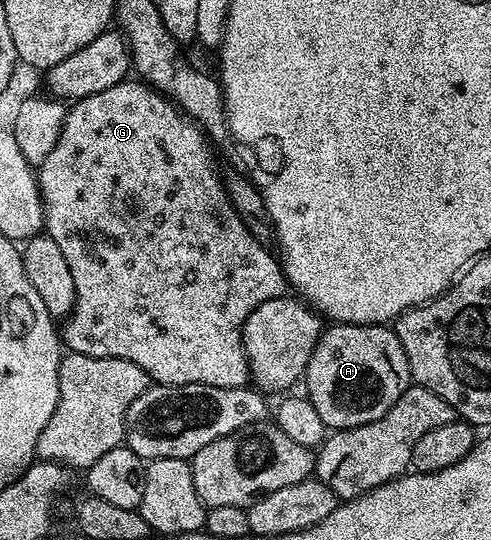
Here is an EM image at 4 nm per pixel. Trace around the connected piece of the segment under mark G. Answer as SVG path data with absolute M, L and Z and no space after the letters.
M125 80L106 88L106 92L94 92L94 96L75 99L67 107L62 132L54 152L38 167L40 201L44 203L44 227L48 237L58 244L66 264L70 264L70 276L74 276L76 303L71 314L62 322L62 342L73 354L102 356L130 360L138 364L153 383L162 386L206 384L214 388L238 388L248 386L248 357L242 344L242 332L246 316L266 300L283 298L286 279L275 253L268 254L269 247L259 242L246 228L244 218L234 208L224 191L221 171L216 171L216 158L212 155L210 138L191 118L177 106L173 99L165 97L143 80Z

